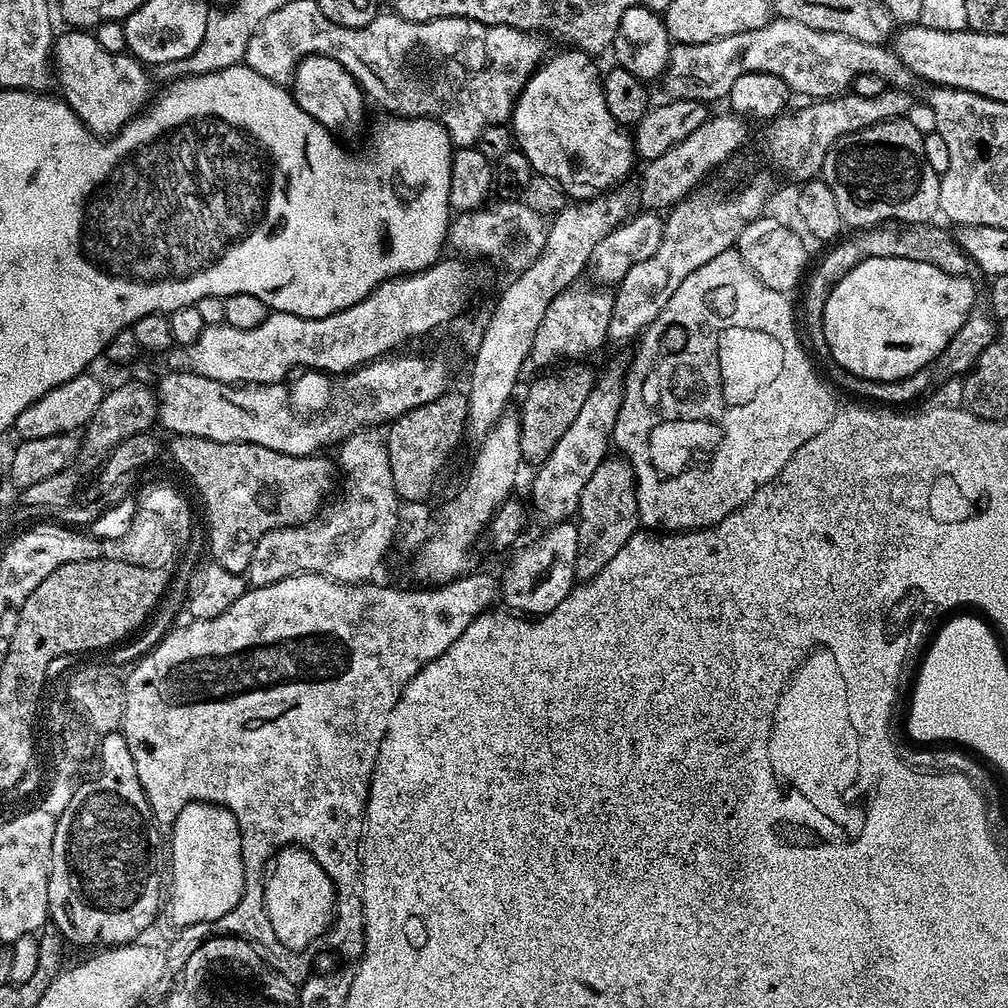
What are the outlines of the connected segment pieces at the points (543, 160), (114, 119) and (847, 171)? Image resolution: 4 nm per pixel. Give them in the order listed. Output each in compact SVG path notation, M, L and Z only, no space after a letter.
M572 50L569 53L569 56L556 56L553 60L545 59L532 73L512 106L510 125L516 135L515 147L526 154L533 173L553 180L564 195L573 201L584 201L607 193L618 185L616 183L619 180L627 178L632 168L634 147L629 133L606 110L602 80L598 72L596 76L595 70L584 61L587 59L579 51Z
M64 30L55 37L51 49L50 64L54 76L64 87L63 99L76 112L79 118L96 136L115 136L139 116L149 103L148 76L145 65L135 56L124 52L111 52L98 42L88 30Z
M907 118L887 120L874 126L866 126L854 134L838 138L826 150L826 158L820 167L820 176L830 186L838 204L838 214L852 230L871 228L874 224L903 222L922 224L940 212L940 176L926 162L924 133L914 130Z

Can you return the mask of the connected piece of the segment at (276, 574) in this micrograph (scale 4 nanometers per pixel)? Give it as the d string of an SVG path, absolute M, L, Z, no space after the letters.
M361 430L347 436L344 441L339 445L340 451L340 464L338 460L338 468L344 471L344 497L340 500L340 505L336 510L328 516L328 521L325 524L321 522L313 522L310 524L300 524L296 528L279 528L273 532L267 532L262 539L256 543L256 549L252 551L252 557L248 563L248 571L246 573L246 580L253 588L261 588L266 583L267 573L269 579L272 580L285 580L288 576L299 576L306 572L315 572L318 566L322 568L324 564L324 550L328 546L328 542L332 540L332 536L340 530L340 520L352 520L356 518L358 512L362 512L362 504L392 504L397 494L394 490L394 474L390 474L390 458L388 457L388 445L385 437L380 436L376 430Z

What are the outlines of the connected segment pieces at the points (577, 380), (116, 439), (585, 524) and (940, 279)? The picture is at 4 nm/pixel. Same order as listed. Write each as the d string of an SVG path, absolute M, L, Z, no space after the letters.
M576 368L565 376L544 376L528 388L520 410L519 448L525 465L538 466L558 446L558 438L566 434L566 426L578 418L578 410L586 403L594 383L594 372L588 368Z
M120 384L117 388L109 387L105 391L102 402L98 402L98 410L94 410L94 418L90 418L88 427L83 429L80 445L79 463L91 470L99 469L112 452L126 438L134 438L134 434L149 431L158 420L158 396L144 384Z
M605 457L580 495L576 515L578 550L574 572L575 577L582 582L587 582L600 573L640 526L635 472L625 457L617 457Z
M870 258L860 260L841 281L832 286L825 299L824 327L825 340L828 343L828 356L831 363L844 367L854 376L872 380L898 380L914 375L916 371L929 367L945 346L955 336L955 332L966 322L971 314L976 300L976 288L968 281L967 275L952 276L949 272L938 270L938 266L930 266L926 262L914 262L906 258Z

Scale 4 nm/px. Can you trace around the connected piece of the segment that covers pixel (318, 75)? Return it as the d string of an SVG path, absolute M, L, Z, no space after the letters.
M307 56L301 60L290 81L290 91L297 106L312 120L337 137L356 136L364 124L366 97L356 80L338 61L329 56Z

